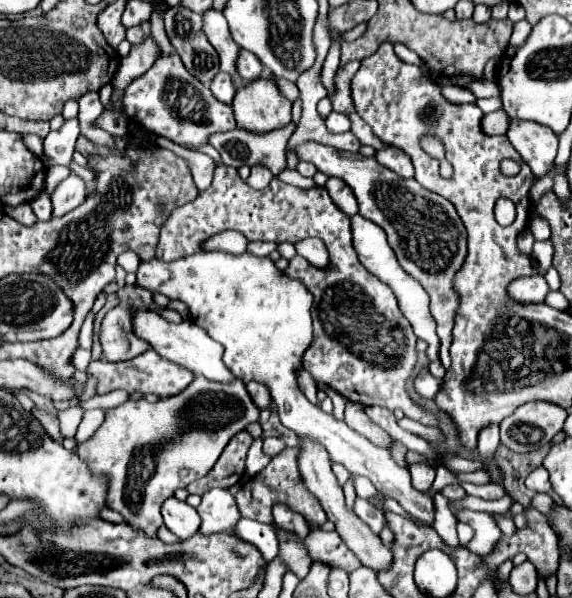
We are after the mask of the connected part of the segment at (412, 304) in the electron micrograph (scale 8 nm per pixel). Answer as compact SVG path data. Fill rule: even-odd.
M355 215L355 219L351 219L351 229L353 229L353 243L355 243L355 251L359 255L359 261L363 263L363 267L367 271L371 271L375 277L379 277L383 283L387 283L393 289L393 293L395 293L395 297L399 301L401 313L409 319L415 335L429 343L427 357L429 357L429 361L435 361L437 355L439 355L439 339L437 339L437 333L435 333L435 319L429 313L429 295L423 291L423 287L419 283L415 283L415 279L411 279L399 267L399 263L395 259L395 253L389 247L387 237L383 235L383 229L379 225L363 219L361 215Z

